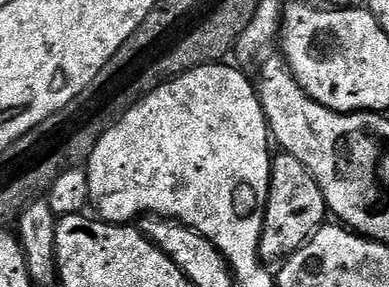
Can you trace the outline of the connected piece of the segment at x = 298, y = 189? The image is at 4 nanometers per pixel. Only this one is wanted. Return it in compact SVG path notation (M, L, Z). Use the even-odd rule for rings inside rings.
M277 153L272 160L272 171L270 172L270 192L268 193L268 203L264 206L264 227L260 233L260 257L265 263L276 264L292 254L293 251L300 247L305 239L317 229L325 225L330 211L326 200L322 196L322 188L310 176L306 164L298 160L298 156L293 154Z

